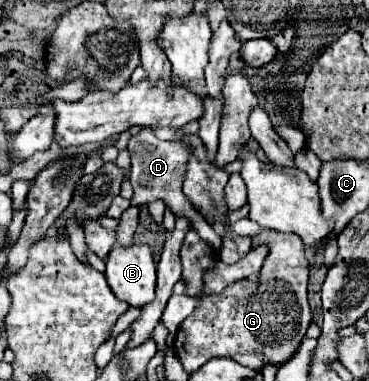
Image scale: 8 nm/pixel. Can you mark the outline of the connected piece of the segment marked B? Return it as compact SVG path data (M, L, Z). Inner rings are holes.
M114 247L106 259L106 279L112 293L130 307L144 307L154 301L156 265L150 247Z

